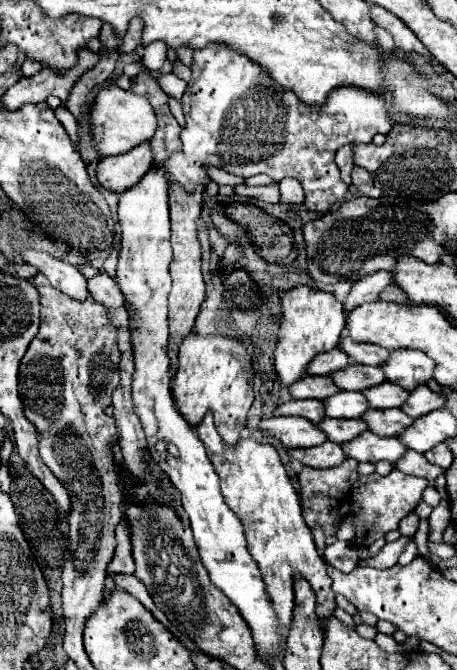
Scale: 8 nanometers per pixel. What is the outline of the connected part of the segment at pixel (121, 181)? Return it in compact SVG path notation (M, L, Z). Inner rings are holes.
M150 142L138 144L134 150L118 156L106 156L98 164L98 182L112 192L124 192L132 188L152 168Z

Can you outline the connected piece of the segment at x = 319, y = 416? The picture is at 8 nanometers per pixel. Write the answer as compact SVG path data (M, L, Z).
M288 400L280 404L274 410L276 416L302 416L308 418L314 424L320 424L326 414L324 414L324 402L320 400Z

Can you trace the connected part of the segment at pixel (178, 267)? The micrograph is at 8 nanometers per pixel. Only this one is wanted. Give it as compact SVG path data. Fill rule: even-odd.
M172 184L170 190L170 222L172 222L172 250L174 258L170 262L170 276L172 276L172 290L168 296L168 322L170 322L170 344L168 356L170 366L178 366L178 348L176 340L182 340L184 334L192 332L196 314L206 294L206 284L200 272L200 242L196 238L198 220L202 216L202 188L196 188L194 194L188 194L182 186Z

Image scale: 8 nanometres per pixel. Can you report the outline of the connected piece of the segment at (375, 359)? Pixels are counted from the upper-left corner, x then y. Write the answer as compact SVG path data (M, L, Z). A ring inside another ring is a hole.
M340 338L340 348L350 356L350 358L359 364L380 366L390 358L390 350L384 350L382 346L374 344L358 344L350 338Z

